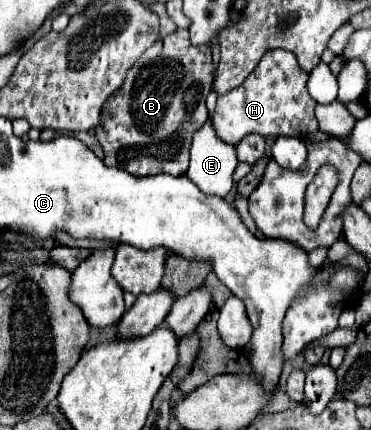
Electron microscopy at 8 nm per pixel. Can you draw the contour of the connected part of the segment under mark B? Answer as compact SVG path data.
M176 29L172 35L158 39L140 57L138 65L128 71L124 85L104 105L100 125L96 127L96 137L104 149L104 163L108 167L118 167L138 177L156 173L184 175L184 169L188 169L188 149L192 143L192 135L208 119L206 97L214 81L212 71L212 51L192 47L186 29Z

